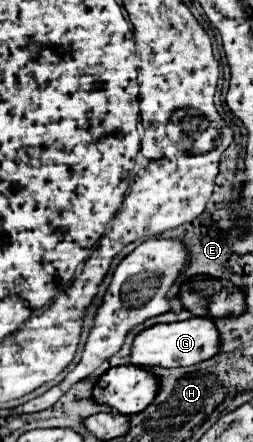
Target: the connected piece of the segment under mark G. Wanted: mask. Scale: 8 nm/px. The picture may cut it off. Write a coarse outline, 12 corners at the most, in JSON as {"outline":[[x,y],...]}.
{"outline":[[212,318],[154,324],[130,352],[140,368],[192,366],[218,352]]}

